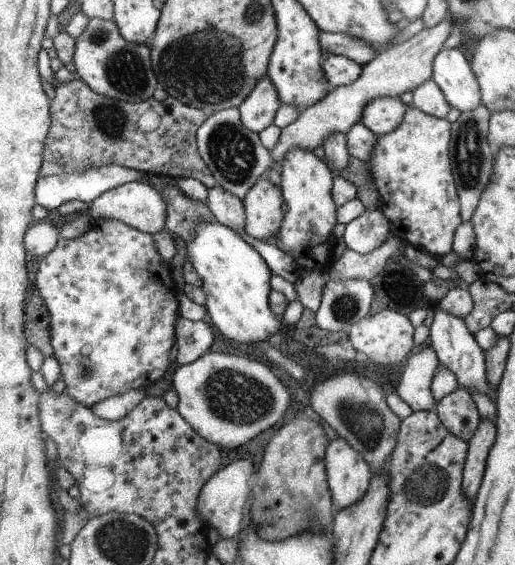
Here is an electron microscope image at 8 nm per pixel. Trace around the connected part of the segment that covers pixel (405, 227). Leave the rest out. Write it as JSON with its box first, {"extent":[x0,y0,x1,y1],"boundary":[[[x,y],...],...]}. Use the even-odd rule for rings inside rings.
{"extent":[367,107,463,259],"boundary":[[[411,107],[404,116],[402,125],[395,129],[395,132],[378,137],[372,159],[367,163],[380,193],[378,209],[388,220],[391,235],[399,237],[407,245],[424,250],[434,259],[443,258],[454,251],[455,235],[459,225],[463,223],[456,184],[451,174],[451,129],[452,124],[446,119],[422,113],[421,110]]]}

